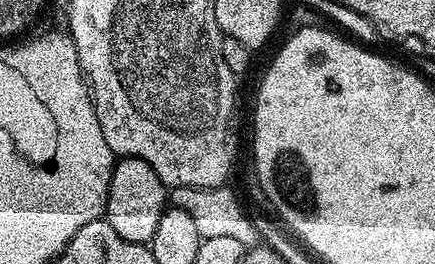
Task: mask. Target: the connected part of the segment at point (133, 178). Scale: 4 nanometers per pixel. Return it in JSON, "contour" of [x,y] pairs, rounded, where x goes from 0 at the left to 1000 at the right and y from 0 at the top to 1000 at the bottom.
{"contour":[[[283,595],[262,621],[246,723],[239,833],[251,837],[255,860],[264,860],[278,902],[301,920],[343,928],[356,890],[356,860],[366,860],[366,830],[379,811],[382,788],[384,705],[366,678],[366,663],[356,663],[356,648],[347,648],[338,617],[329,617],[329,602]]]}

